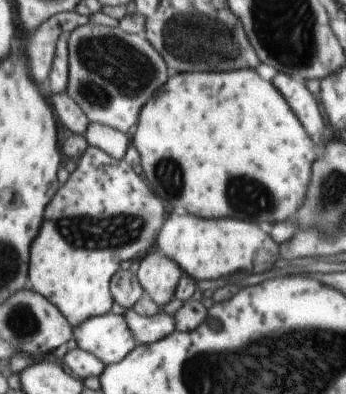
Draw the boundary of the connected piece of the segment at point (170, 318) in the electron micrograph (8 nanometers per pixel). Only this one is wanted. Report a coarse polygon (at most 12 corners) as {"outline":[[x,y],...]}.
{"outline":[[125,310],[140,344],[157,342],[178,328],[175,313],[154,317]]}

